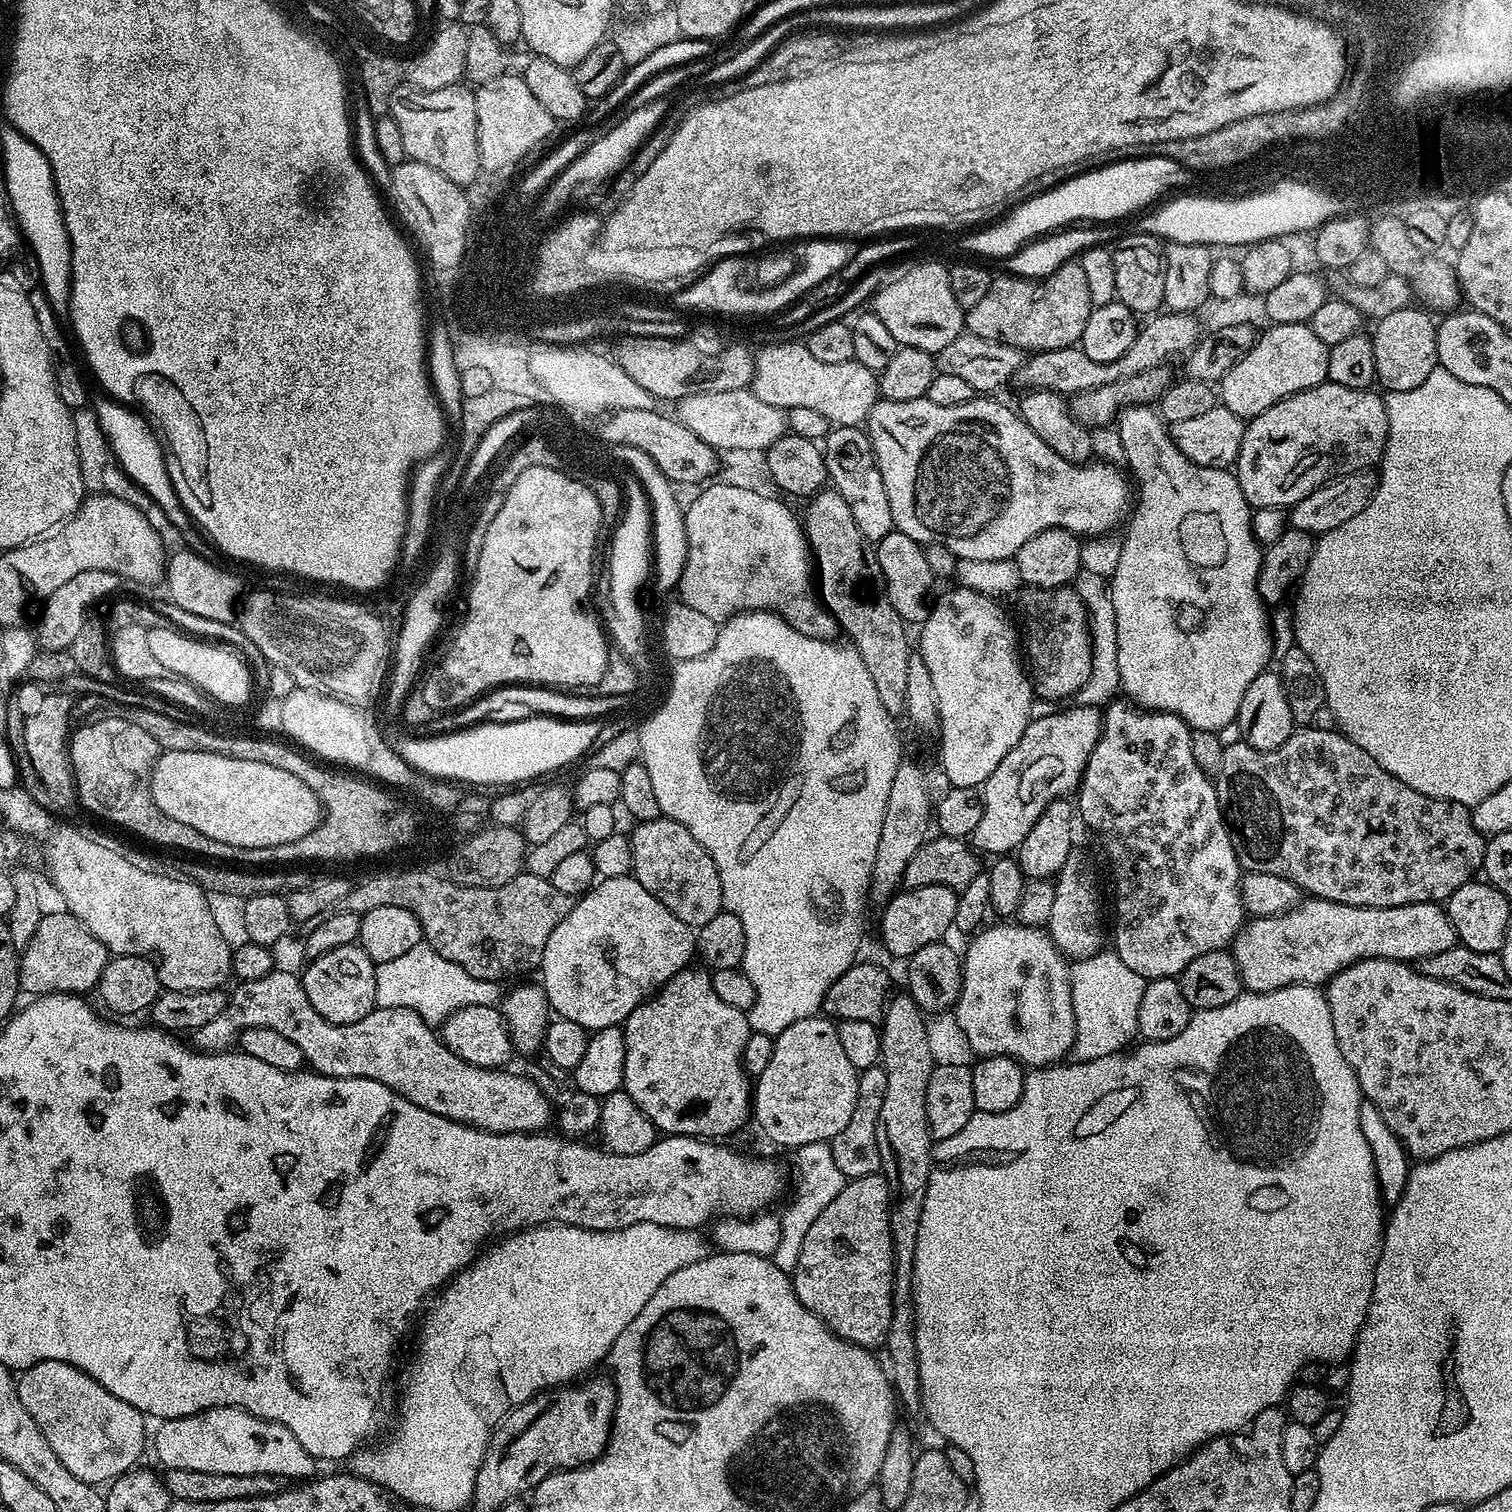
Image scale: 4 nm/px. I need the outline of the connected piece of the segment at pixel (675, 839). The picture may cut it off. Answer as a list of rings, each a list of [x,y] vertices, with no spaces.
[[[667,818],[659,820],[642,820],[630,832],[632,841],[631,875],[638,883],[646,886],[674,918],[682,918],[694,930],[706,926],[714,914],[724,908],[722,898],[722,878],[718,874],[718,866],[714,866],[714,858],[678,822]]]

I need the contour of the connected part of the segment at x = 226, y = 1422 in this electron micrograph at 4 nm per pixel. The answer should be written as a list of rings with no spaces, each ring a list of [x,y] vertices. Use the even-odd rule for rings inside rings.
[[[211,1408],[193,1416],[163,1421],[156,1432],[156,1456],[165,1469],[198,1470],[203,1473],[234,1475],[272,1475],[288,1482],[300,1482],[317,1475],[318,1461],[302,1447],[302,1442],[273,1420],[263,1420],[245,1408]]]

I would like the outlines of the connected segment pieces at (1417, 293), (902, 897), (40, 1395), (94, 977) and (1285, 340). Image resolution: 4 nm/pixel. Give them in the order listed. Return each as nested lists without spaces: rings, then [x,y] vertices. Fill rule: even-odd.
[[[1380,216],[1370,224],[1370,248],[1383,257],[1389,273],[1400,276],[1410,285],[1415,299],[1429,309],[1437,308],[1440,314],[1447,313],[1457,307],[1462,300],[1462,284],[1456,281],[1458,272],[1451,263],[1439,260],[1439,255],[1423,252],[1414,242],[1410,242],[1410,234],[1406,234],[1403,219],[1397,216]]]
[[[918,886],[907,890],[897,891],[887,905],[888,917],[884,920],[884,948],[892,956],[901,956],[907,958],[912,956],[922,946],[941,943],[944,936],[949,931],[953,931],[956,922],[956,911],[958,910],[958,892],[957,889],[946,886]]]
[[[38,1362],[19,1373],[16,1389],[26,1414],[38,1422],[38,1430],[46,1434],[46,1442],[74,1478],[104,1486],[137,1467],[136,1459],[144,1452],[144,1413],[114,1398],[106,1386],[82,1370],[66,1362]]]
[[[67,910],[60,912],[45,911],[44,917],[38,922],[38,930],[34,930],[34,938],[19,953],[20,961],[20,986],[25,993],[29,992],[29,997],[49,996],[55,992],[70,992],[73,994],[88,994],[88,991],[95,989],[102,978],[102,970],[106,970],[110,953],[108,948],[82,922],[78,917],[72,915]]]
[[[1307,323],[1277,324],[1257,335],[1254,346],[1218,382],[1218,400],[1242,418],[1251,418],[1270,410],[1287,396],[1298,394],[1328,380],[1329,345],[1314,334]]]

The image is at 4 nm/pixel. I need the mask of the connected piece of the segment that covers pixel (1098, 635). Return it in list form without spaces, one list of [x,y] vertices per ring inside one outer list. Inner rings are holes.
[[[1081,568],[1075,576],[1072,587],[1087,608],[1089,628],[1092,636],[1091,672],[1083,686],[1075,695],[1075,701],[1080,705],[1103,707],[1116,695],[1120,688],[1117,654],[1117,620],[1114,618],[1114,606],[1107,579],[1086,568]]]

